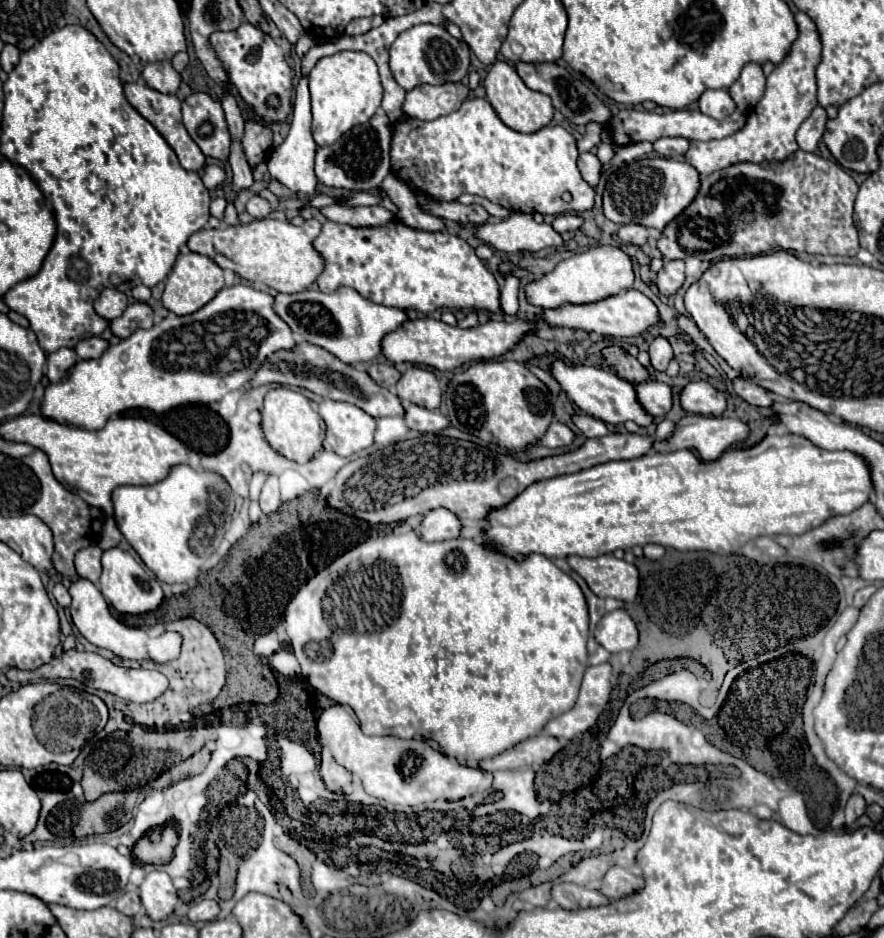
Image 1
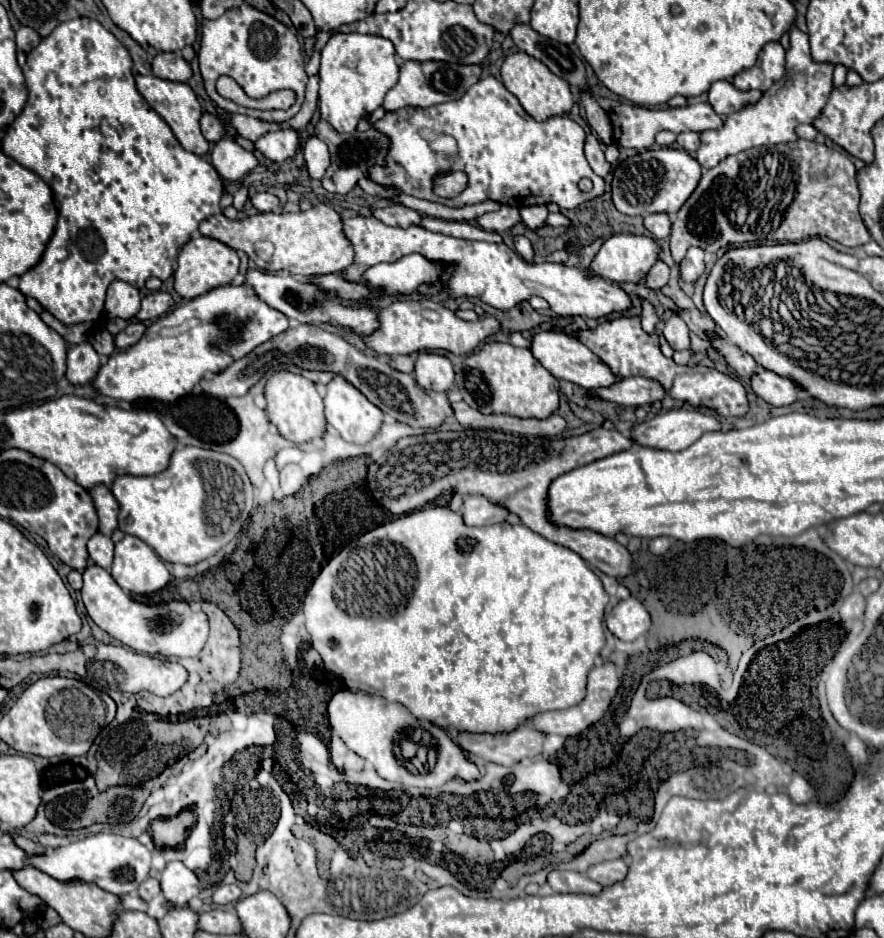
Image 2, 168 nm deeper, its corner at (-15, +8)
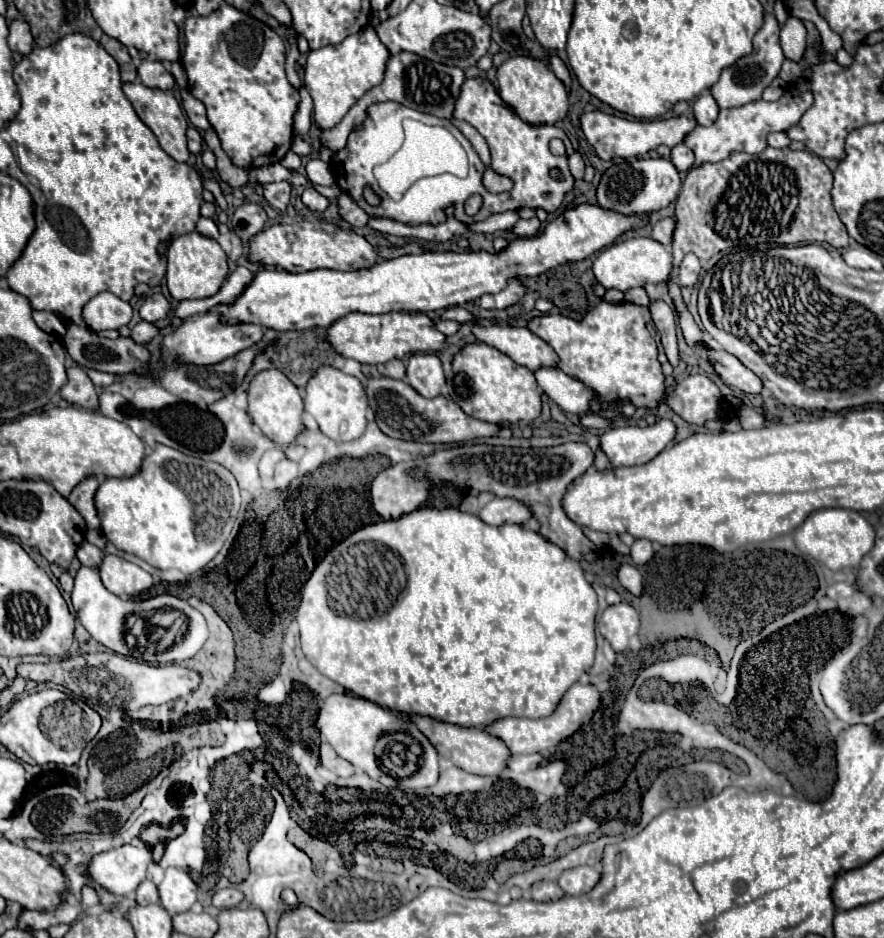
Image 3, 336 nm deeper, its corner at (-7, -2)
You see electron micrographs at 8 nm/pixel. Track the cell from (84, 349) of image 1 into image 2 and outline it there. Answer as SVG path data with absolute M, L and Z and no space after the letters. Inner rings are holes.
M132 321L124 331L120 331L120 333L114 337L116 347L118 347L118 349L128 349L128 347L132 347L134 343L140 341L140 337L144 335L144 331L146 331L146 325L144 325L142 321Z

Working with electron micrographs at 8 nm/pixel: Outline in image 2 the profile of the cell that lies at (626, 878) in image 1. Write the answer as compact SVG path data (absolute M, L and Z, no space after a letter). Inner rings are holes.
M612 859L612 861L598 863L598 865L590 865L586 871L586 877L600 883L602 887L608 887L608 885L624 879L626 873L628 873L626 861L624 859Z

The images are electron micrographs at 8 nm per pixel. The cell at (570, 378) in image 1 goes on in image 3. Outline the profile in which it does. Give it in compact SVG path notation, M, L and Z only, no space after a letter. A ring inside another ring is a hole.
M472 327L474 335L490 345L496 347L498 351L506 353L512 361L518 365L530 369L532 373L540 369L540 365L548 365L556 369L556 353L554 349L544 343L540 337L530 333L528 329L518 329L518 327Z

